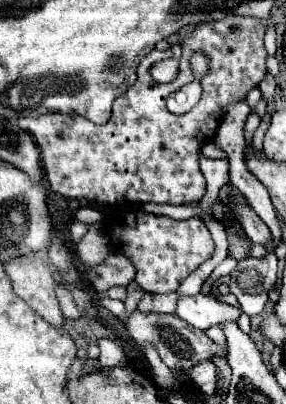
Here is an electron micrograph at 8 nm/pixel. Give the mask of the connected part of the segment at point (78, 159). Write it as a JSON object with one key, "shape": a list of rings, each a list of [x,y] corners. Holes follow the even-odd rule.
{"shape":[[[224,17],[222,21],[200,25],[182,41],[178,75],[170,83],[152,81],[150,67],[172,57],[173,53],[153,49],[140,61],[136,83],[114,101],[112,117],[106,125],[94,125],[80,115],[62,113],[18,119],[18,125],[28,131],[40,147],[52,191],[62,197],[84,197],[110,205],[148,201],[168,205],[198,203],[206,191],[206,181],[198,167],[198,151],[204,143],[214,139],[226,107],[246,99],[248,91],[266,75],[264,33],[268,23],[270,21],[252,17]],[[196,51],[202,51],[210,61],[208,73],[200,79],[202,99],[190,111],[174,115],[166,109],[166,99],[196,79],[190,67],[190,57]]]}

